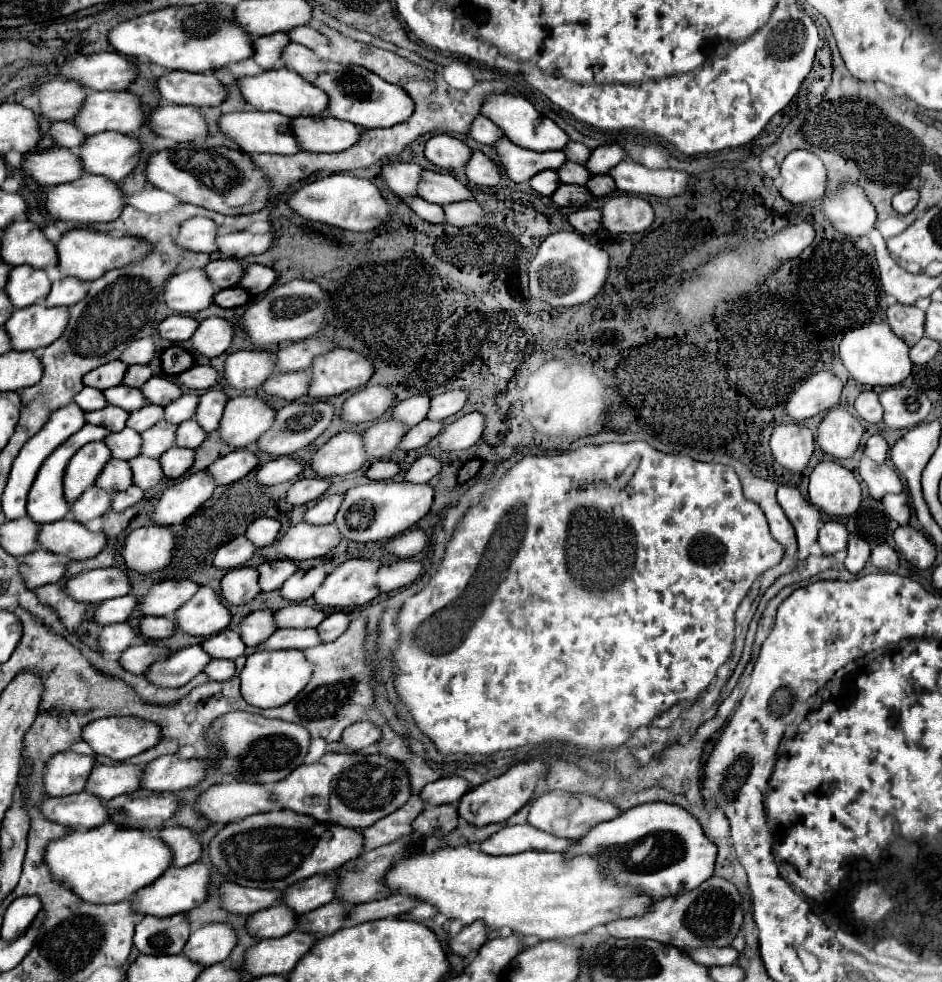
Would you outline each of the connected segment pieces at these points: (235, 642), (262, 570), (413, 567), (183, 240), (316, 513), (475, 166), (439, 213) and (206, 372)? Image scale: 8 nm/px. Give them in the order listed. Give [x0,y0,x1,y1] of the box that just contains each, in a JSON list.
[[201,630,245,660],[257,560,297,592],[375,560,423,594],[175,218,217,252],[303,496,343,526],[465,150,501,186],[405,196,445,224],[175,366,217,390]]

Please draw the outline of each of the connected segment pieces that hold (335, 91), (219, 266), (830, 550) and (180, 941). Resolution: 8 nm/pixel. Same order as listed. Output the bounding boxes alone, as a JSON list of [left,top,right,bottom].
[[311,66,413,128],[205,260,243,288],[819,520,849,556],[135,914,191,954]]

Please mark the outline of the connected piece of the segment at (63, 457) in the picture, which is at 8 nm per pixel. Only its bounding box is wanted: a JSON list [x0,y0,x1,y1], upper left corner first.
[27,424,109,524]

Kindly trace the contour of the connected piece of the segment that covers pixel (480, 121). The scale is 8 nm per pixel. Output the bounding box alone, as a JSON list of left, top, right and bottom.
[469,116,503,144]

